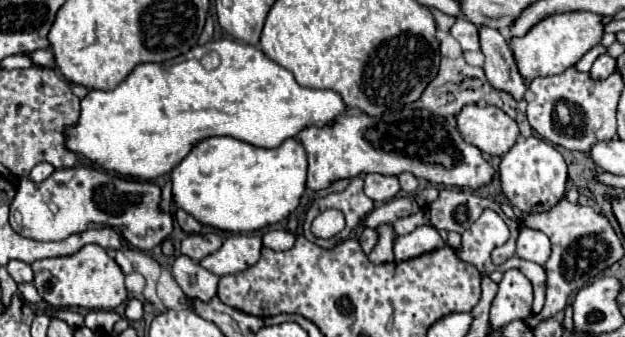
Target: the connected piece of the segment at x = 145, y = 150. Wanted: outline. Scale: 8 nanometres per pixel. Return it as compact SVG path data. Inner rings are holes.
M223 38L207 42L205 46L194 46L185 55L163 64L139 64L115 90L89 90L89 94L81 98L79 120L67 128L67 150L107 172L153 180L169 174L203 138L233 136L259 148L277 148L299 130L331 124L343 112L345 104L337 92L303 88L289 70L269 60L261 48Z

